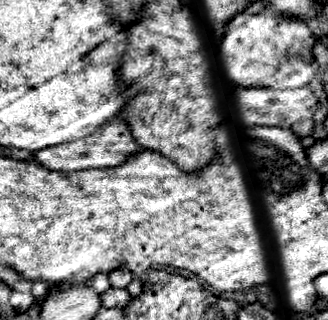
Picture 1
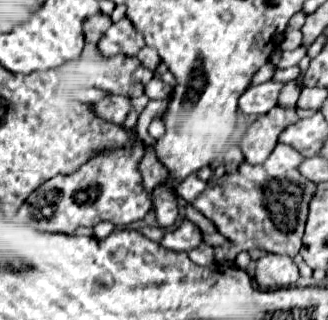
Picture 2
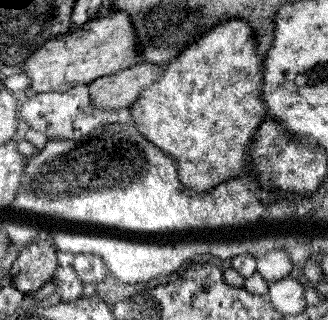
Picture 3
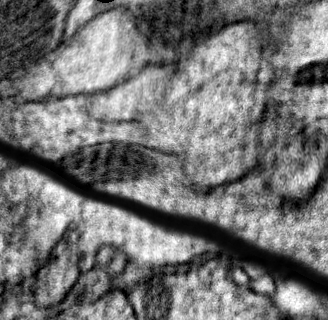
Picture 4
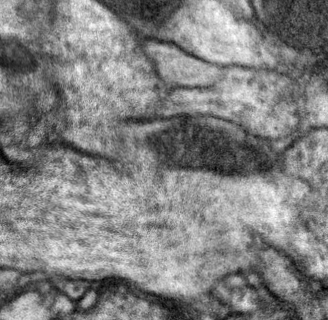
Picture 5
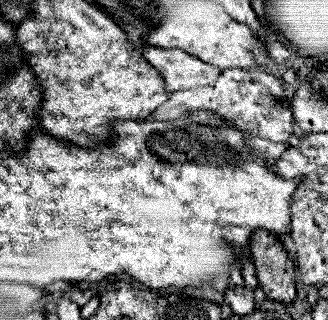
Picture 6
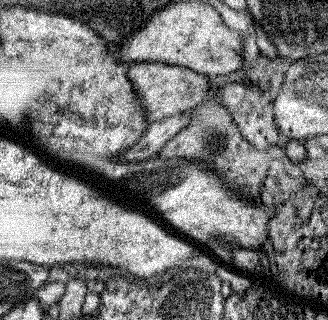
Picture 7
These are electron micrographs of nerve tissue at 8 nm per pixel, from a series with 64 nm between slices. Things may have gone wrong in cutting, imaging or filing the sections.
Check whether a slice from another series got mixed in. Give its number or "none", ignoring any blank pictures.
2

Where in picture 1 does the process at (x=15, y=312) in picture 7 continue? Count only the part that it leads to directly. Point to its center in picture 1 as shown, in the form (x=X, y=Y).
(x=70, y=308)

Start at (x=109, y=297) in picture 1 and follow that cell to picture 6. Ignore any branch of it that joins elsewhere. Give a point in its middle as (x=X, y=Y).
(x=69, y=313)

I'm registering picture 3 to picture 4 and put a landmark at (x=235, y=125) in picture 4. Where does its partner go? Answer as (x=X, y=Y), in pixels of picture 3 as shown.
(x=242, y=127)

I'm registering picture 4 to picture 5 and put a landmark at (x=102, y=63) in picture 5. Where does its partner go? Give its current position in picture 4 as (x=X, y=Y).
(x=220, y=91)

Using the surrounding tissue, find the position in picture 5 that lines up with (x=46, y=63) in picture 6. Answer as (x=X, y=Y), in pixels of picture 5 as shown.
(x=53, y=65)

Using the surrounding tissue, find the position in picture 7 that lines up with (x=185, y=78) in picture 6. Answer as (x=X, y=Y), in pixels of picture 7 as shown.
(x=179, y=97)

